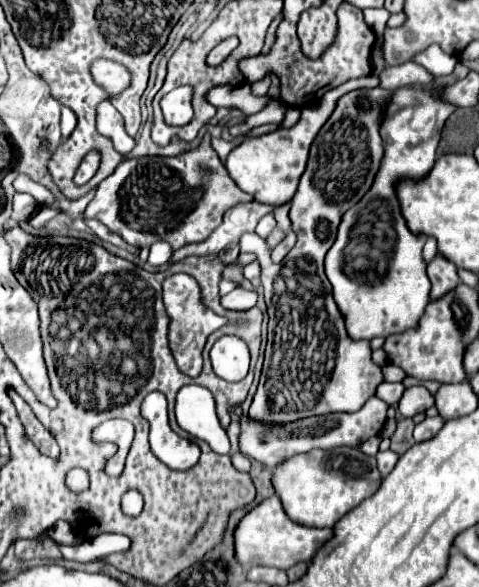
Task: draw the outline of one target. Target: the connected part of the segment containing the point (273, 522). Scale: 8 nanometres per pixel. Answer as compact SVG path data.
M271 495L263 499L259 505L255 505L251 511L247 511L241 521L235 527L233 543L235 543L235 557L237 563L253 567L253 565L265 565L265 567L277 567L277 569L289 569L295 563L309 563L317 549L333 537L331 529L315 529L305 527L299 523L293 523L287 513L283 511L283 505L277 495Z

